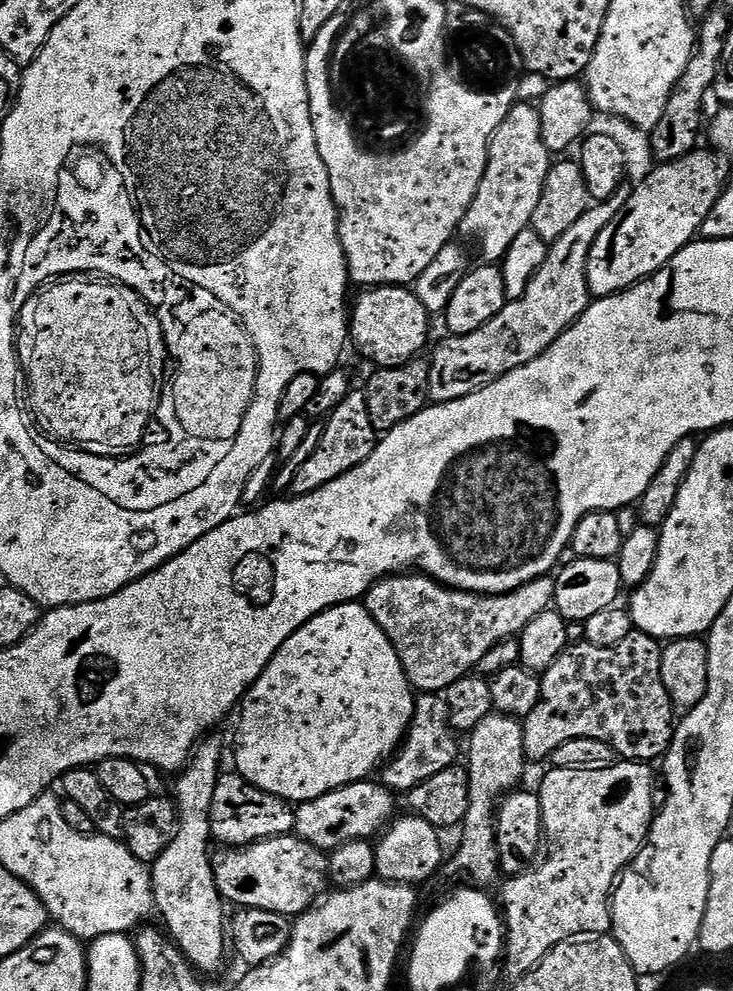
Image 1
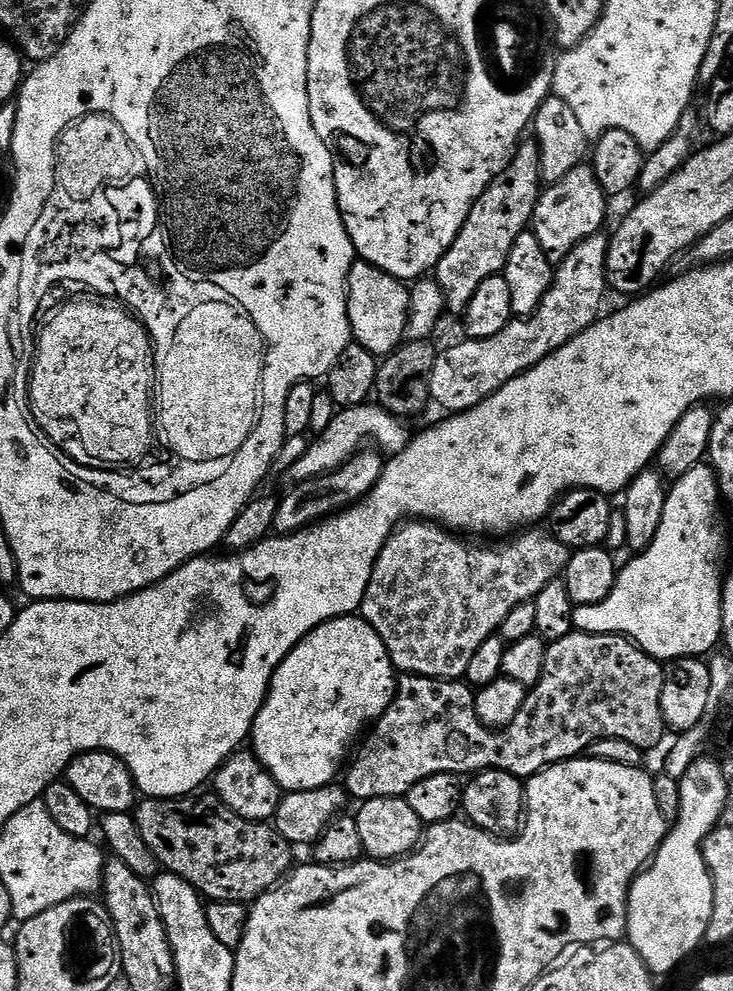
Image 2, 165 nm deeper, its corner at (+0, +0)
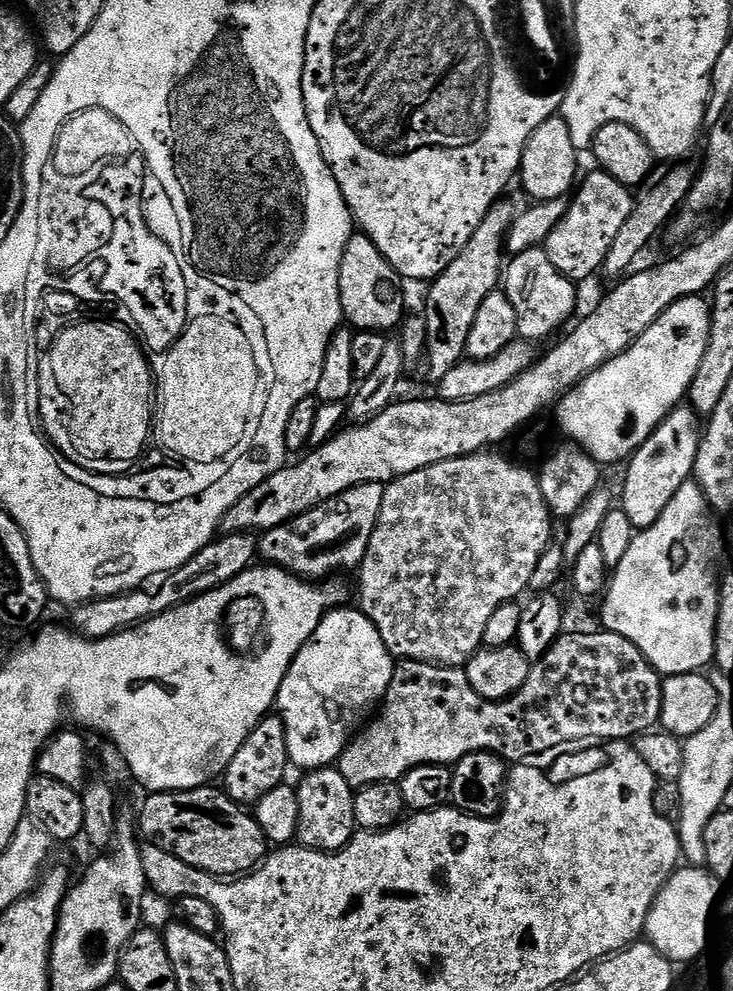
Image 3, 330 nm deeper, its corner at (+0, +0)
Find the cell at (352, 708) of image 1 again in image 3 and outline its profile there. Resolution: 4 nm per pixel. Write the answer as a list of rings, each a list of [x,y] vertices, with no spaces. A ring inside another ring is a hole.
[[[341,606],[327,612],[322,622],[318,622],[314,634],[310,634],[302,650],[298,650],[298,654],[293,658],[286,678],[282,678],[282,686],[276,695],[275,707],[286,730],[289,761],[295,767],[297,764],[298,767],[304,768],[303,770],[335,765],[357,731],[356,723],[368,711],[371,713],[388,693],[393,667],[393,654],[386,646],[386,642],[382,642],[382,634],[378,634],[374,622],[370,622],[367,614],[352,606]]]

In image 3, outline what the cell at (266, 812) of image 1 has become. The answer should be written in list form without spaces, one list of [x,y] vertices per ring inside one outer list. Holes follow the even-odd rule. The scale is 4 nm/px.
[[[269,714],[250,730],[246,742],[238,746],[238,754],[230,762],[222,777],[222,790],[236,804],[241,806],[254,806],[270,790],[285,783],[284,776],[290,769],[288,751],[286,750],[286,730],[279,714]]]

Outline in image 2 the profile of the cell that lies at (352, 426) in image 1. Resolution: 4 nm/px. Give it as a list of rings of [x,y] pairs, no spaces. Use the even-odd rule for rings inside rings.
[[[365,450],[358,453],[350,462],[346,462],[336,472],[317,476],[304,484],[289,487],[289,492],[284,497],[282,495],[279,497],[276,506],[275,531],[280,534],[301,532],[303,528],[311,528],[313,524],[359,503],[372,493],[378,478],[382,478],[385,463],[385,457],[379,451]]]

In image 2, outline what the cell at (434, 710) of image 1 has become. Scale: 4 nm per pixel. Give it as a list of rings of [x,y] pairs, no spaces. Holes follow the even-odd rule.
[[[573,630],[566,638],[558,638],[548,644],[542,678],[524,699],[522,710],[518,710],[518,718],[514,718],[510,726],[499,730],[486,727],[478,718],[476,692],[467,683],[460,680],[435,680],[429,676],[401,675],[395,698],[380,719],[371,725],[367,733],[368,741],[361,746],[352,765],[351,760],[347,765],[346,791],[356,802],[370,798],[407,797],[412,787],[422,782],[422,778],[430,778],[430,774],[475,774],[489,772],[492,768],[527,778],[551,764],[563,764],[583,757],[594,742],[606,738],[622,738],[622,742],[634,742],[634,746],[651,750],[663,742],[666,733],[662,718],[664,669],[665,665],[661,661],[646,654],[626,636],[599,636]]]

